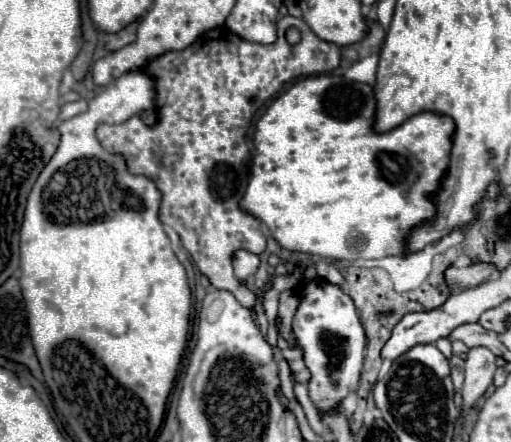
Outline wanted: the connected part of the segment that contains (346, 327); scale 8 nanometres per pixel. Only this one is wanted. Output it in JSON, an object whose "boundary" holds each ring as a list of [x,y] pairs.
{"boundary":[[[319,277],[305,281],[299,289],[299,307],[293,315],[293,335],[305,353],[305,367],[311,377],[307,383],[309,399],[319,413],[335,411],[343,399],[359,387],[367,337],[353,299],[339,287]]]}

